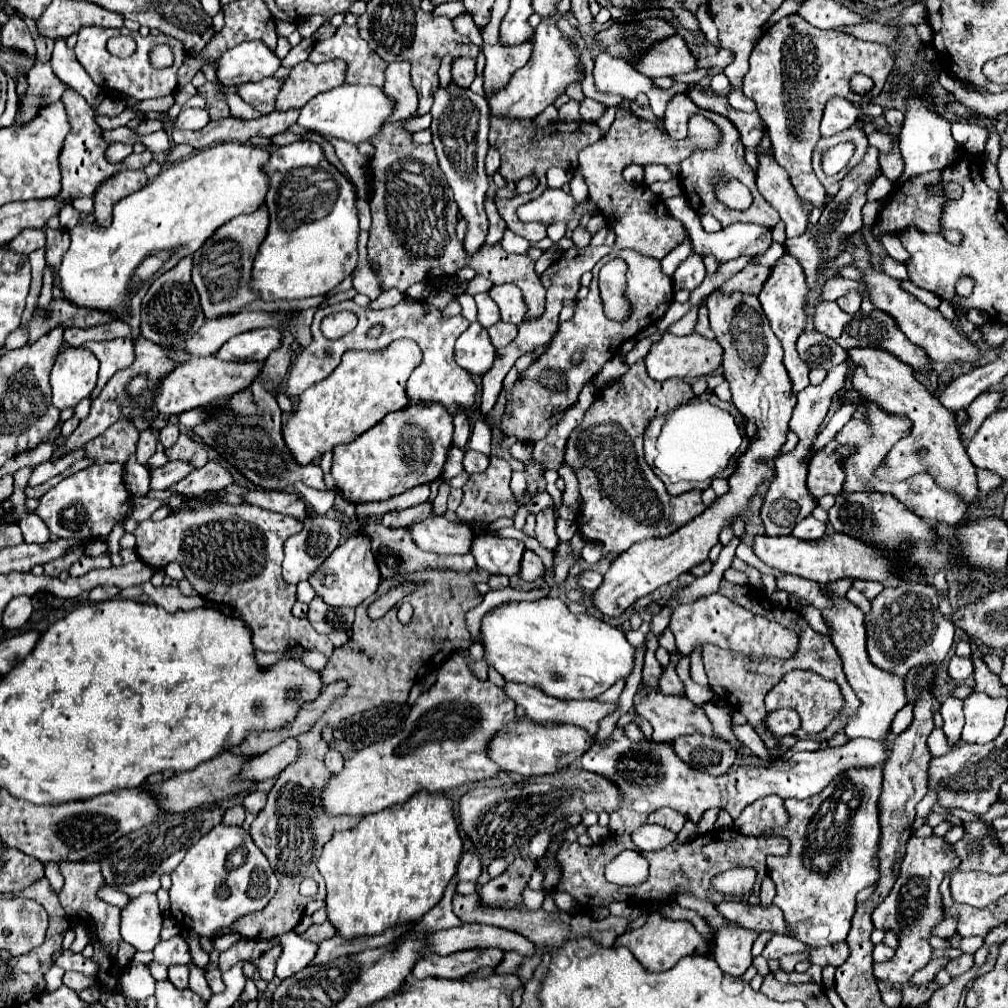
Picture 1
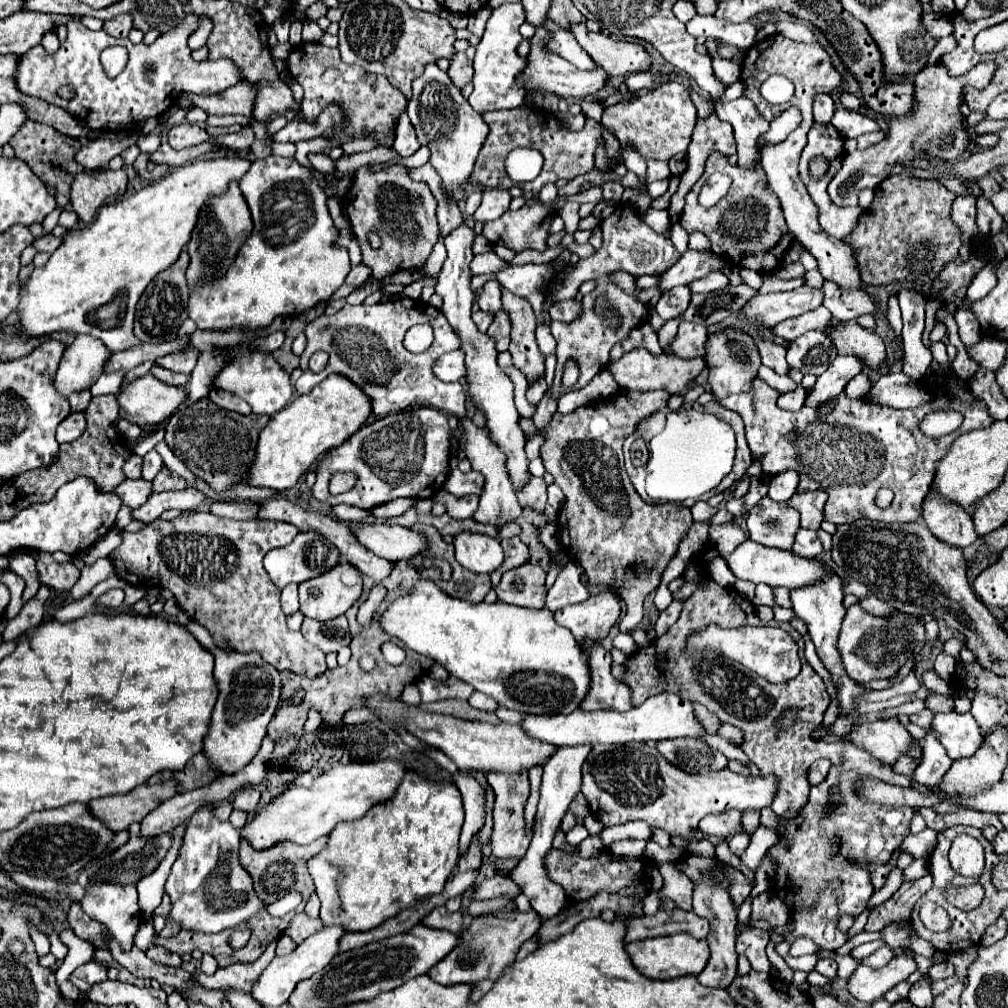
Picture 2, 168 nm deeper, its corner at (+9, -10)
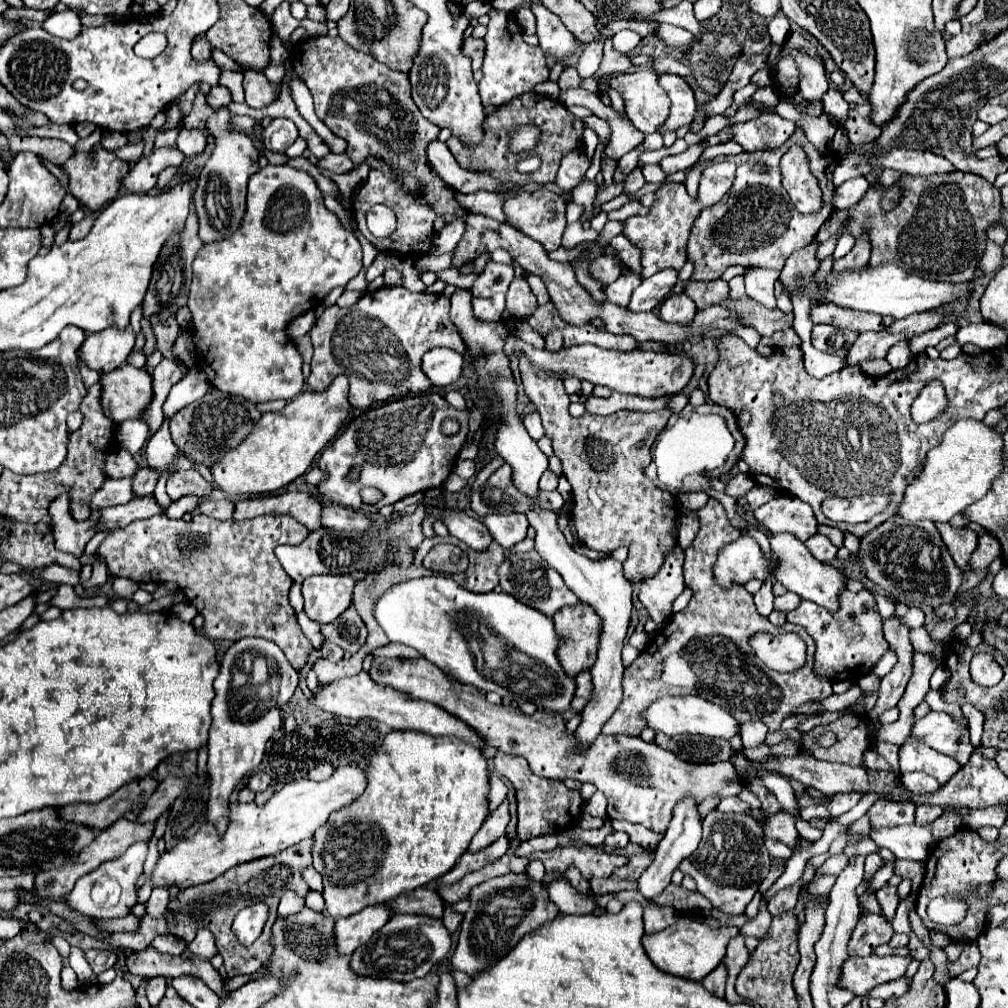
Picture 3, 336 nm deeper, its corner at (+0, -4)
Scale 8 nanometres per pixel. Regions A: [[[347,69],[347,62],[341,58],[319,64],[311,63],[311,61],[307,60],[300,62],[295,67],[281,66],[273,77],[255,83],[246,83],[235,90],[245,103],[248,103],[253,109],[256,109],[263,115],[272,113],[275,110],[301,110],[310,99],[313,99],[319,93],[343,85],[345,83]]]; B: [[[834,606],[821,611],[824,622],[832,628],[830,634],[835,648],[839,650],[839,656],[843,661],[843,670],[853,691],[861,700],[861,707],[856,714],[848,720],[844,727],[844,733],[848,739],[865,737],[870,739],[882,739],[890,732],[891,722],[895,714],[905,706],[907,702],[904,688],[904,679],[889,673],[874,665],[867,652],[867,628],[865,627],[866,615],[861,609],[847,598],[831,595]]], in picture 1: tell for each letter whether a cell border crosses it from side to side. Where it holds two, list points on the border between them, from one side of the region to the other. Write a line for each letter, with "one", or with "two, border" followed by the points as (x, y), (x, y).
A: two, border (292, 67), (289, 76), (282, 84), (281, 90), (278, 93), (275, 109)
B: one

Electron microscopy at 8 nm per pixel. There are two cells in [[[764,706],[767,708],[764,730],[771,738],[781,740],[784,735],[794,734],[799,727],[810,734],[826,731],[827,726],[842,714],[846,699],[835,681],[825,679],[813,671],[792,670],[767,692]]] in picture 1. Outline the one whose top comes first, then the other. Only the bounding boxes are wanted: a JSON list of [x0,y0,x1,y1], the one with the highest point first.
[[764,670,846,734],[764,708,800,740]]

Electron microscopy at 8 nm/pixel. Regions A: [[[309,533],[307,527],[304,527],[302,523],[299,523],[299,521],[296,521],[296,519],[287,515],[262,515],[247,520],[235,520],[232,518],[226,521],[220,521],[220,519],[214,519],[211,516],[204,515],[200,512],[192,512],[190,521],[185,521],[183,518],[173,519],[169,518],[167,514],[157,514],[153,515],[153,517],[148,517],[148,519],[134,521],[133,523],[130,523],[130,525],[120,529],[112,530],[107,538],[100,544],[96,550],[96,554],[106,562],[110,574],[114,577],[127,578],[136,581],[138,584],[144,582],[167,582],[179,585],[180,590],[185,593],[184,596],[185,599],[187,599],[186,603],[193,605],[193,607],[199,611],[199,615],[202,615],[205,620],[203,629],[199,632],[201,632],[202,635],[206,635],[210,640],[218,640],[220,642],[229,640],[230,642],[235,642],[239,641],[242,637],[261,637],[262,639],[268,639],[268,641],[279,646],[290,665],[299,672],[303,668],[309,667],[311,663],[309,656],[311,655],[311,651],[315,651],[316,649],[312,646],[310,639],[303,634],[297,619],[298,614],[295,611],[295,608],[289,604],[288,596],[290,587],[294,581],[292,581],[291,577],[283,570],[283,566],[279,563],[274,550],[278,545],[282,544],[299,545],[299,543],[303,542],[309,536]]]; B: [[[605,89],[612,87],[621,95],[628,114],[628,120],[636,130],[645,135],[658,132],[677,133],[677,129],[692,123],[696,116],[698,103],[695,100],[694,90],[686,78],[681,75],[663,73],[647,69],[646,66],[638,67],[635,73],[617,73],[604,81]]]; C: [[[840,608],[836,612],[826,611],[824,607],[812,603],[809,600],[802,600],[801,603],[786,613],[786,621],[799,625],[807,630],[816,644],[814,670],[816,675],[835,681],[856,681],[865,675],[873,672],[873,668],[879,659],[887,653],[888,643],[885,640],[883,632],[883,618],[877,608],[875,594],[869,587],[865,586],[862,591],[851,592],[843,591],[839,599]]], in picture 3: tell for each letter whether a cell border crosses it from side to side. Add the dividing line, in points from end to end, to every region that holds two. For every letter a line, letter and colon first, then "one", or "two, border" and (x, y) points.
A: one
B: two, border (658, 74), (657, 83), (664, 90), (670, 102), (668, 115), (657, 128), (658, 131)
C: one

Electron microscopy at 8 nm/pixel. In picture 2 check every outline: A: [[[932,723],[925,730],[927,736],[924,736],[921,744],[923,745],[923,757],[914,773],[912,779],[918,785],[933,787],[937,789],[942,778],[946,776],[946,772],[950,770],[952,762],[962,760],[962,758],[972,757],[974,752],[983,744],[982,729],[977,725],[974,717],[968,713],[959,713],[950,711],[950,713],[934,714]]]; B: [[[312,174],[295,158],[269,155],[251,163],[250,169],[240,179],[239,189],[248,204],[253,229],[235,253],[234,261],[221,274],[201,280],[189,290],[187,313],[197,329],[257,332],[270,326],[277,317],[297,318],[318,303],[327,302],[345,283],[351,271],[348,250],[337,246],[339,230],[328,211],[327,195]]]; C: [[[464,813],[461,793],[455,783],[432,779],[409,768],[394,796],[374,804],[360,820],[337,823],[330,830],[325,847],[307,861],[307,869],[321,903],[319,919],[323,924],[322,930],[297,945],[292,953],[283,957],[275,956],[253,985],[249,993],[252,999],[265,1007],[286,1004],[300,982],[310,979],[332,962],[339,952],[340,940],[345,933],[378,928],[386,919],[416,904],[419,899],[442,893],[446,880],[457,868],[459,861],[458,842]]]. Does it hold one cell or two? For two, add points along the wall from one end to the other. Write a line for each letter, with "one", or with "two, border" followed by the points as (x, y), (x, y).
A: two, border (928, 735), (931, 734), (937, 740), (945, 754), (953, 761)
B: one
C: two, border (323, 926), (340, 924), (345, 928), (346, 932)

